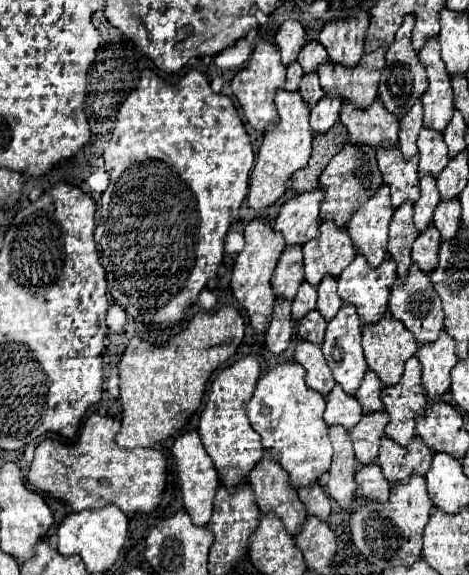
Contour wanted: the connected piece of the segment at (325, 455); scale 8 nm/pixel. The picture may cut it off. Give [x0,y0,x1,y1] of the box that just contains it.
[246,361,332,487]

